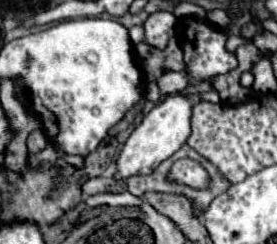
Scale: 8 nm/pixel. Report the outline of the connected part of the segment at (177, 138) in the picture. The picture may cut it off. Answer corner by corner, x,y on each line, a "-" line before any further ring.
211,89
209,92
201,92
197,96
185,96
185,94
165,96
157,106
153,106
151,112
141,120
141,124
127,138
127,144
123,146
123,152
115,162
117,164
115,178
151,174
163,160
173,156
187,142
187,138
191,134
191,112
193,112
193,104
199,100
209,100
214,104
221,101
218,92

